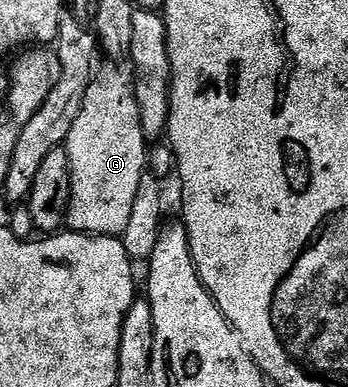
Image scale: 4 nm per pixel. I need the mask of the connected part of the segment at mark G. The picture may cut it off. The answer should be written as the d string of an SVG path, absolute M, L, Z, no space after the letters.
M91 82L84 96L84 108L80 108L64 147L70 161L68 226L80 234L122 236L131 219L133 197L148 170L148 139L140 124L133 89L113 90L100 82Z

